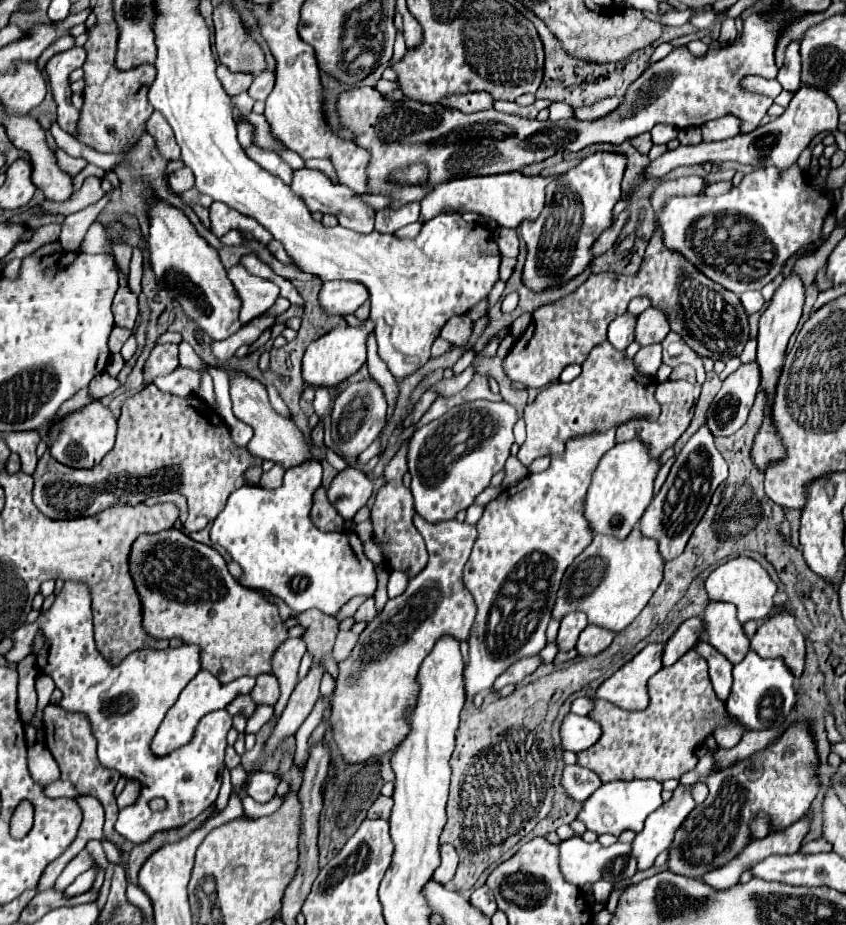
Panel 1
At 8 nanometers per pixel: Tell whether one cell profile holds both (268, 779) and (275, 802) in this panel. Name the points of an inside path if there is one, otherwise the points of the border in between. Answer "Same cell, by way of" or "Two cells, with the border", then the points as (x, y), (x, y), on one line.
Two cells, with the border (244, 794), (248, 794), (250, 797), (252, 797), (252, 799), (254, 799), (254, 801), (257, 801), (261, 804), (268, 803), (274, 797), (275, 794)

